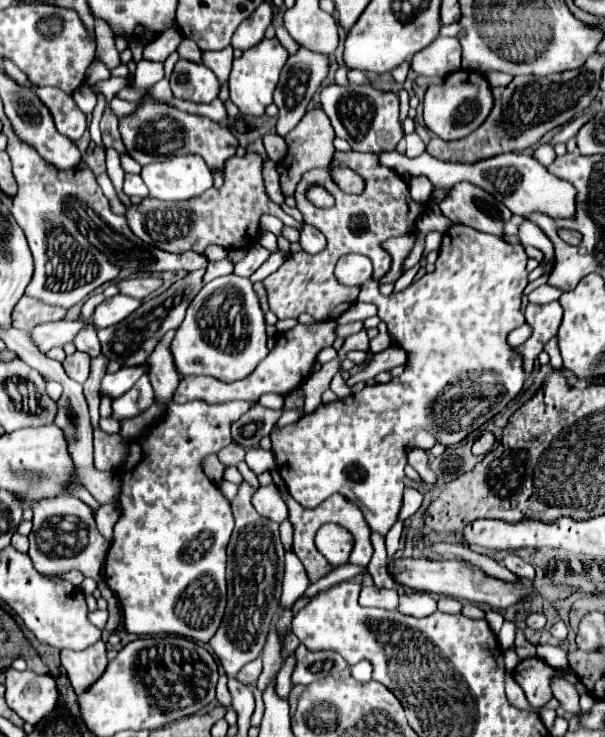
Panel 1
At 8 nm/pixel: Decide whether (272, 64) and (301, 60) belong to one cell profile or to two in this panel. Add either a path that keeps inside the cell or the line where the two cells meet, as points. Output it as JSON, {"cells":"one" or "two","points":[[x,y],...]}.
{"cells":"two","points":[[273,102],[273,94],[276,85],[278,84],[280,73],[282,72],[282,67],[286,64],[289,54]]}

